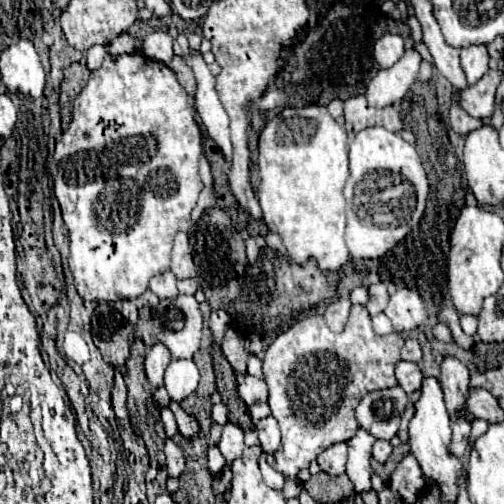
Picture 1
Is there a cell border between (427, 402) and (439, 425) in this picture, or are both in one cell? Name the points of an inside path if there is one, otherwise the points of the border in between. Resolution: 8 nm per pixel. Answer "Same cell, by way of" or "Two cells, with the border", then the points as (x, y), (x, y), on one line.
Same cell, by way of (428, 414)

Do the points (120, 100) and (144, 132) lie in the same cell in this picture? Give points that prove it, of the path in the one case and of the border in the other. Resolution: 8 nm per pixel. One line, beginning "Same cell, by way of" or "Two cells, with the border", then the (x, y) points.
Same cell, by way of (138, 117)

